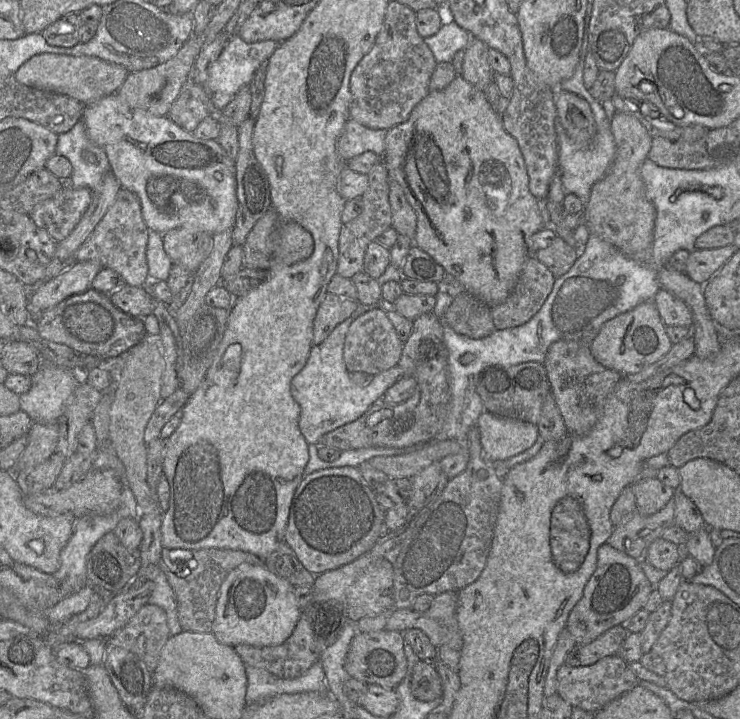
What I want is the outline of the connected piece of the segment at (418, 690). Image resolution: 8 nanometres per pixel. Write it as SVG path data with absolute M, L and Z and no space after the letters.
M419 660L412 669L410 680L412 695L420 701L433 701L442 698L441 677L432 662Z

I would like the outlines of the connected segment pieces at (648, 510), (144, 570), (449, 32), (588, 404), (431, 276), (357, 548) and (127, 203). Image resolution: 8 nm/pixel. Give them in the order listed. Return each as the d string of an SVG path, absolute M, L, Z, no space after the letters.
M658 478L638 479L633 483L637 511L643 516L659 512L674 496L676 490Z
M148 565L140 567L137 576L145 577L153 582L153 590L147 604L157 605L165 611L170 635L183 631L178 619L175 594L159 566Z
M452 22L442 25L436 34L424 38L424 41L432 51L437 63L452 63L455 54L464 50L471 39L472 36L466 30Z
M558 340L548 349L544 365L555 402L564 419L568 433L584 436L602 415L610 393L624 378L620 373L604 367L592 355L590 345L576 340Z
M413 245L401 269L403 278L421 282L441 282L447 272L428 253Z
M343 466L316 470L304 476L294 493L284 542L292 548L303 566L317 576L349 564L369 551L384 532L383 517L385 512L357 467Z
M121 189L93 232L78 248L74 259L96 260L103 268L117 272L123 278L124 285L145 286L150 281L146 258L148 235L149 228L143 219L138 197L130 190Z

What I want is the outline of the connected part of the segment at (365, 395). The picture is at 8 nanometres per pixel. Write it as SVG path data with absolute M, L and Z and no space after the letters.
M347 318L322 343L313 345L306 365L291 381L291 394L301 409L299 428L308 444L319 445L324 434L358 419L374 403L382 401L385 391L402 377L402 368L396 365L375 375L366 386L352 381L343 350L348 329L356 318Z

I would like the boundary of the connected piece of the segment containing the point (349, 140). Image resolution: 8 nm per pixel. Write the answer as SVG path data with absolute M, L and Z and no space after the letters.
M350 119L337 140L338 154L345 164L364 152L373 152L383 157L387 132L385 129L367 128Z

